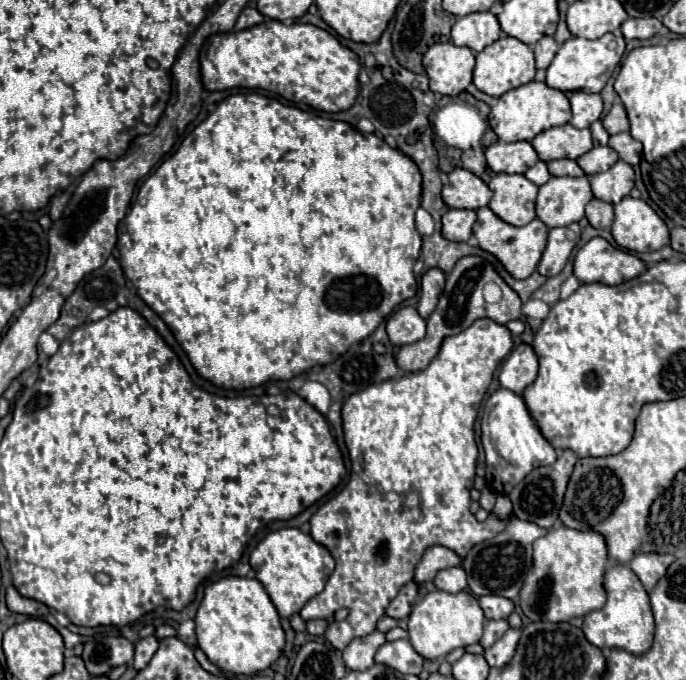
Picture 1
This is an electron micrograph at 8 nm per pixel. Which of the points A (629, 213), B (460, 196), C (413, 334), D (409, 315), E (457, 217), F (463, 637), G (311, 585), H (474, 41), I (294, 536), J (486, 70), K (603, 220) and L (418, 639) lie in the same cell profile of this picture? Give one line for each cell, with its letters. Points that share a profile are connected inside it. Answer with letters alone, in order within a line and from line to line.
A
B
C D
E
F L
G I
H
J
K

